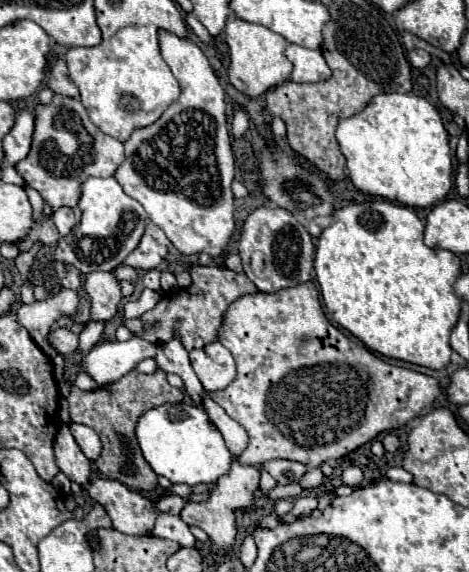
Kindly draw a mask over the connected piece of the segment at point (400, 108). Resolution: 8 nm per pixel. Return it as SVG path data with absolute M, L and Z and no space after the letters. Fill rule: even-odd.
M379 94L355 116L341 118L337 124L337 142L347 160L347 172L351 182L365 194L383 196L391 202L409 206L409 208L427 208L443 200L451 190L453 164L449 156L449 136L441 122L439 110L429 104L423 96L417 94Z

